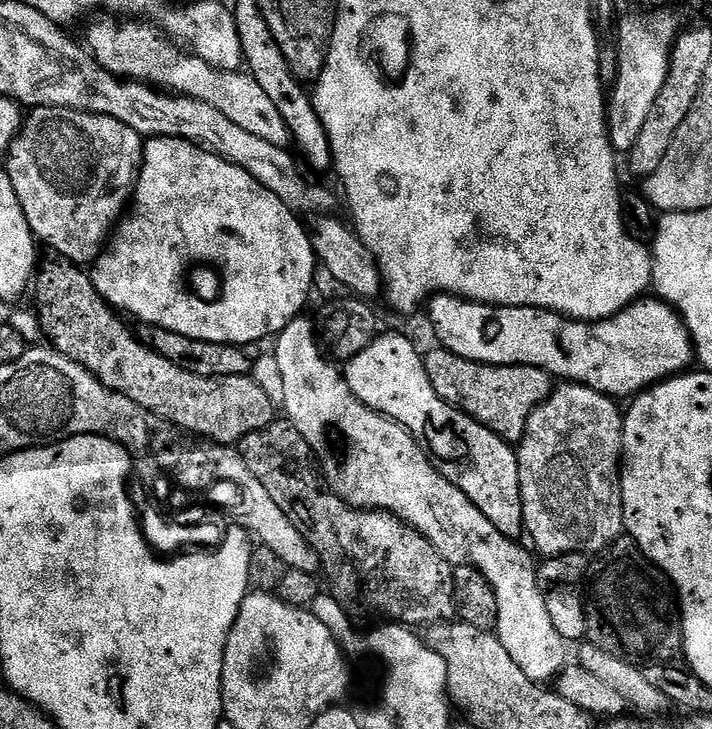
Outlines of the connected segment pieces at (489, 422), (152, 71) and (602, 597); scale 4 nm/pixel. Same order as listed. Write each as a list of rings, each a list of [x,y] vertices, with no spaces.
[[[439,346],[425,351],[422,359],[430,386],[434,386],[438,398],[474,418],[513,446],[519,445],[530,422],[530,414],[534,414],[539,404],[546,402],[554,387],[554,377],[538,366],[483,364]]]
[[[96,18],[88,28],[86,47],[96,61],[107,72],[112,72],[126,80],[138,80],[151,84],[157,90],[189,96],[198,102],[214,106],[214,110],[226,114],[230,122],[236,123],[241,130],[263,138],[270,146],[288,148],[293,143],[286,118],[270,102],[270,94],[258,86],[255,75],[244,70],[222,72],[211,68],[197,56],[189,54],[175,40],[164,35],[155,23],[140,18]]]
[[[627,534],[604,547],[603,555],[593,559],[588,570],[587,639],[594,646],[602,646],[606,654],[614,654],[614,658],[633,662],[668,662],[679,657],[684,646],[684,631],[672,581],[641,554],[640,547]]]

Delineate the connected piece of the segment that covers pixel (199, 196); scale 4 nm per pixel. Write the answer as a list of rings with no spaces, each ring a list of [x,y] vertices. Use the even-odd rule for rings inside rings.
[[[148,138],[144,141],[144,161],[140,167],[140,177],[136,183],[133,197],[129,208],[123,219],[117,223],[106,247],[94,261],[94,267],[90,275],[92,284],[102,294],[102,298],[108,301],[113,308],[121,313],[129,312],[132,316],[144,320],[145,325],[153,328],[165,328],[171,332],[183,334],[188,338],[201,338],[206,342],[218,342],[219,344],[234,345],[236,347],[247,347],[248,344],[258,342],[266,336],[275,338],[279,336],[280,331],[301,315],[304,303],[308,300],[308,295],[312,292],[312,275],[318,272],[318,261],[316,251],[312,249],[312,236],[304,229],[304,224],[299,220],[297,213],[278,194],[266,190],[262,182],[250,178],[246,170],[242,170],[238,165],[222,159],[216,153],[209,151],[199,144],[181,143],[181,148],[171,148],[169,141],[164,138]],[[197,264],[211,266],[216,269],[220,275],[220,297],[217,300],[199,300],[187,285],[187,275],[192,267]]]

